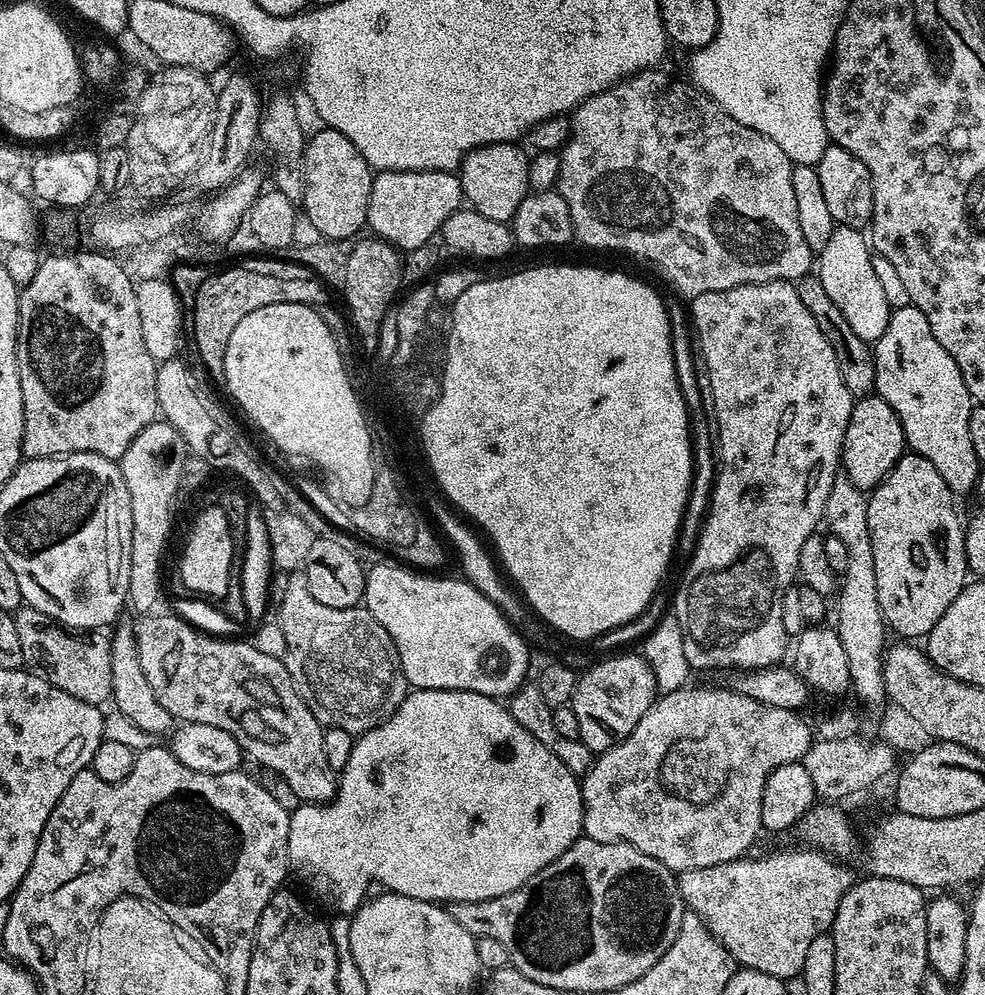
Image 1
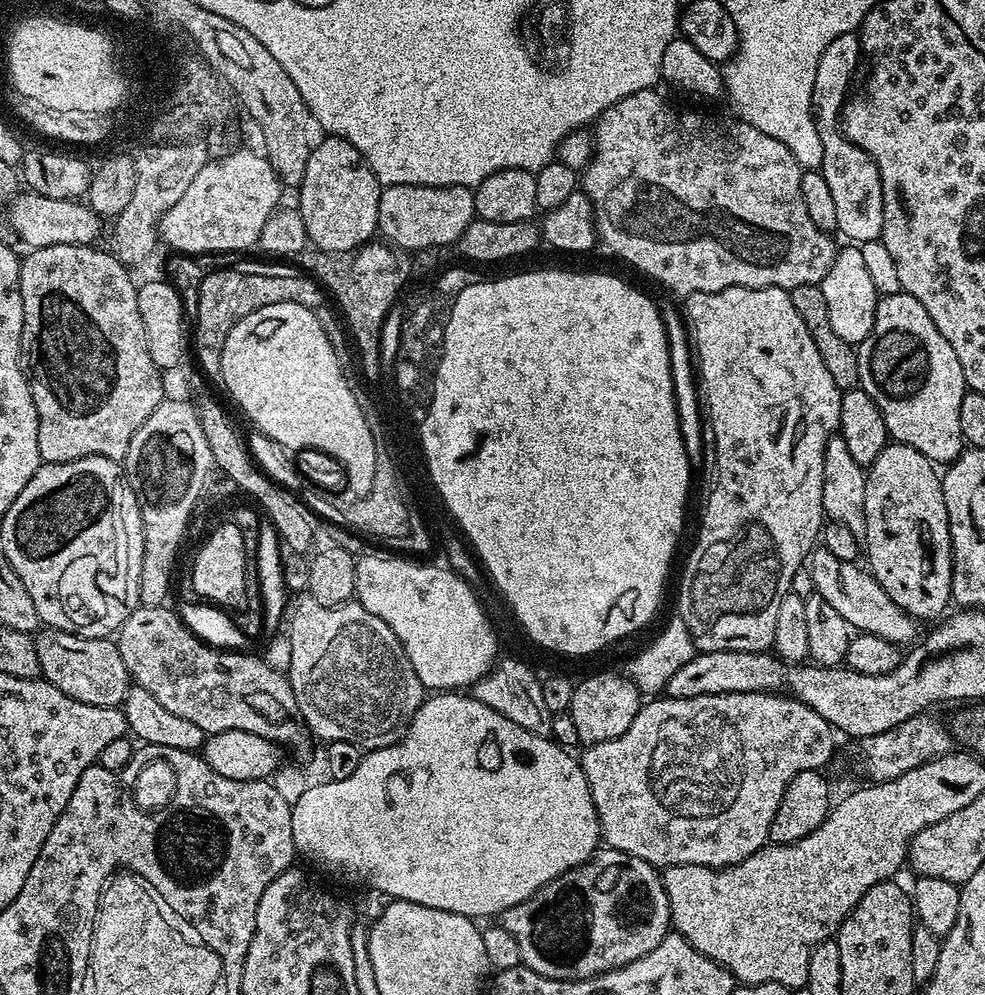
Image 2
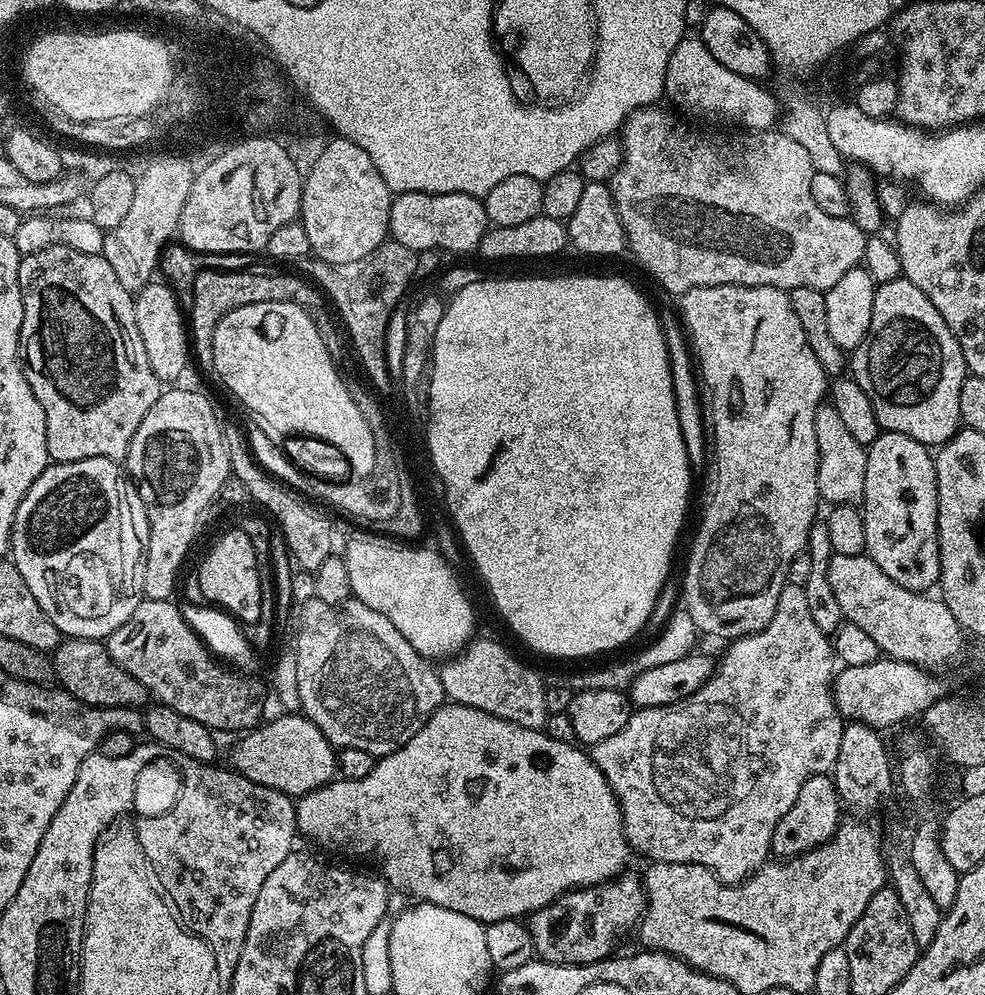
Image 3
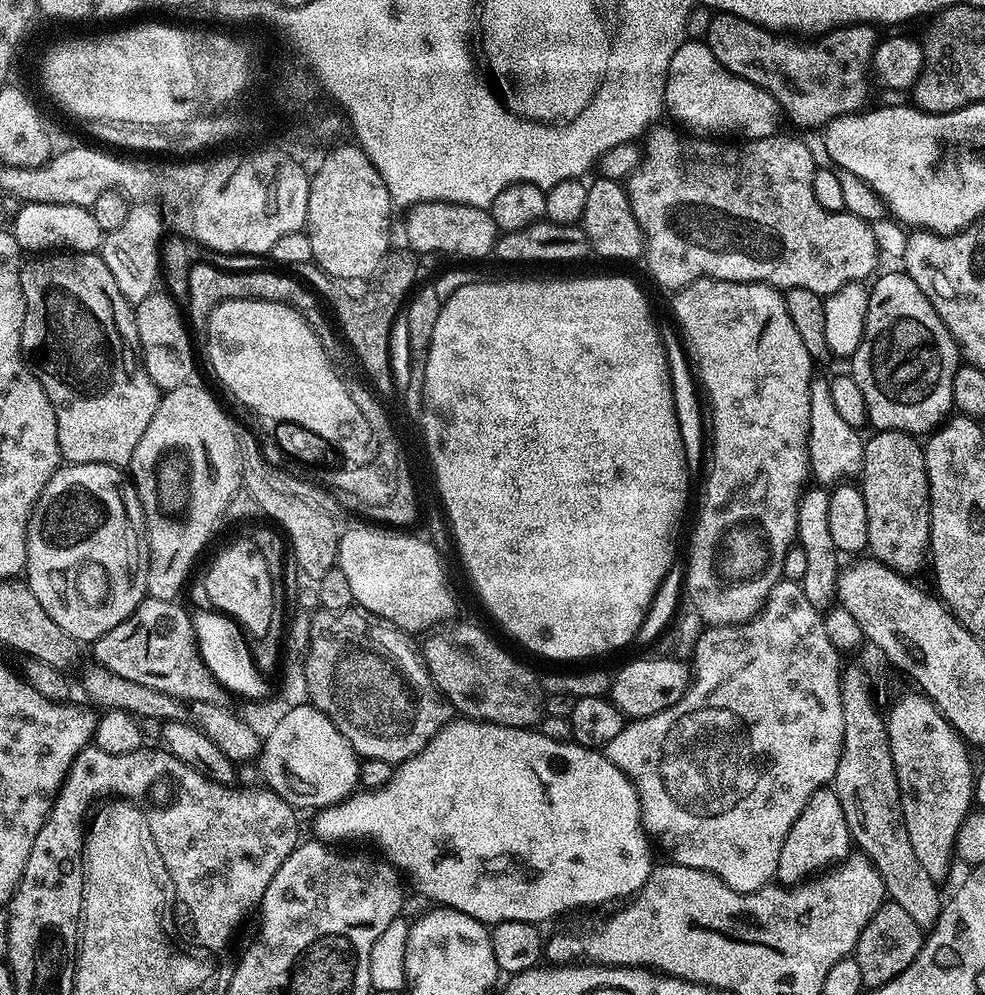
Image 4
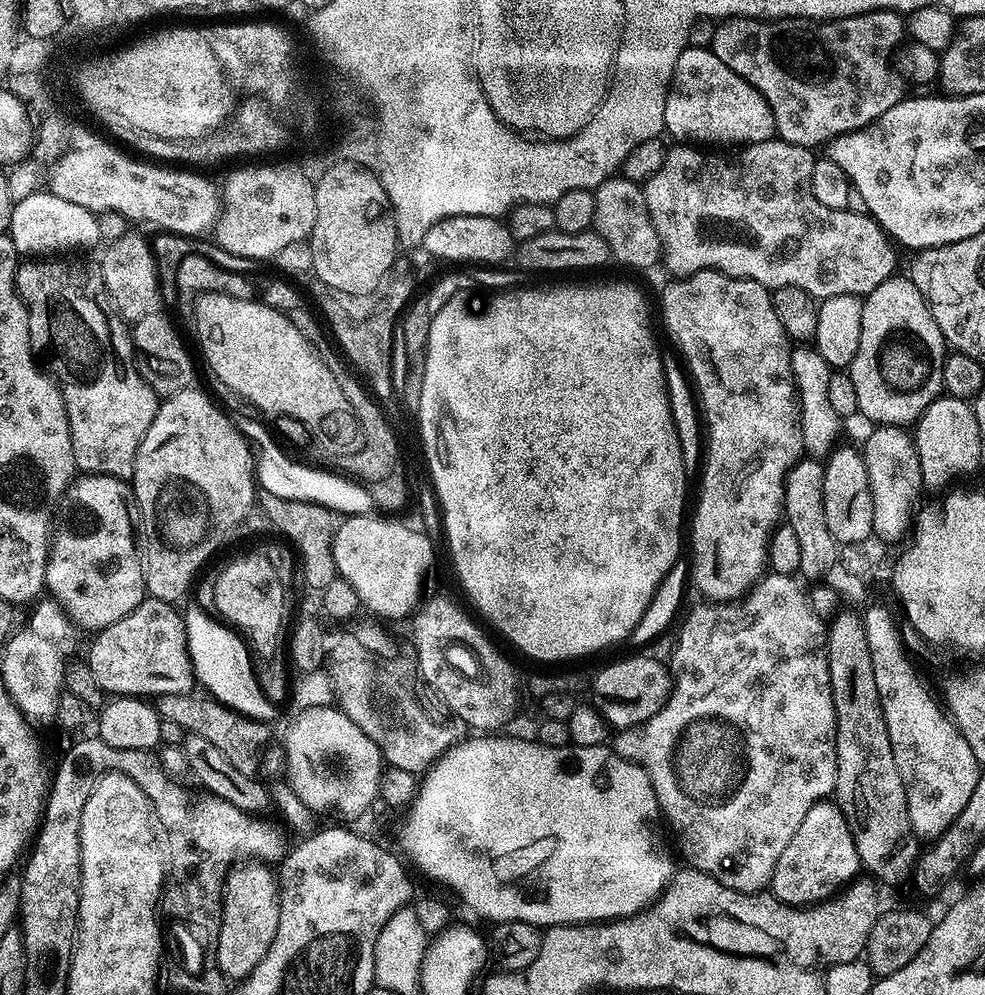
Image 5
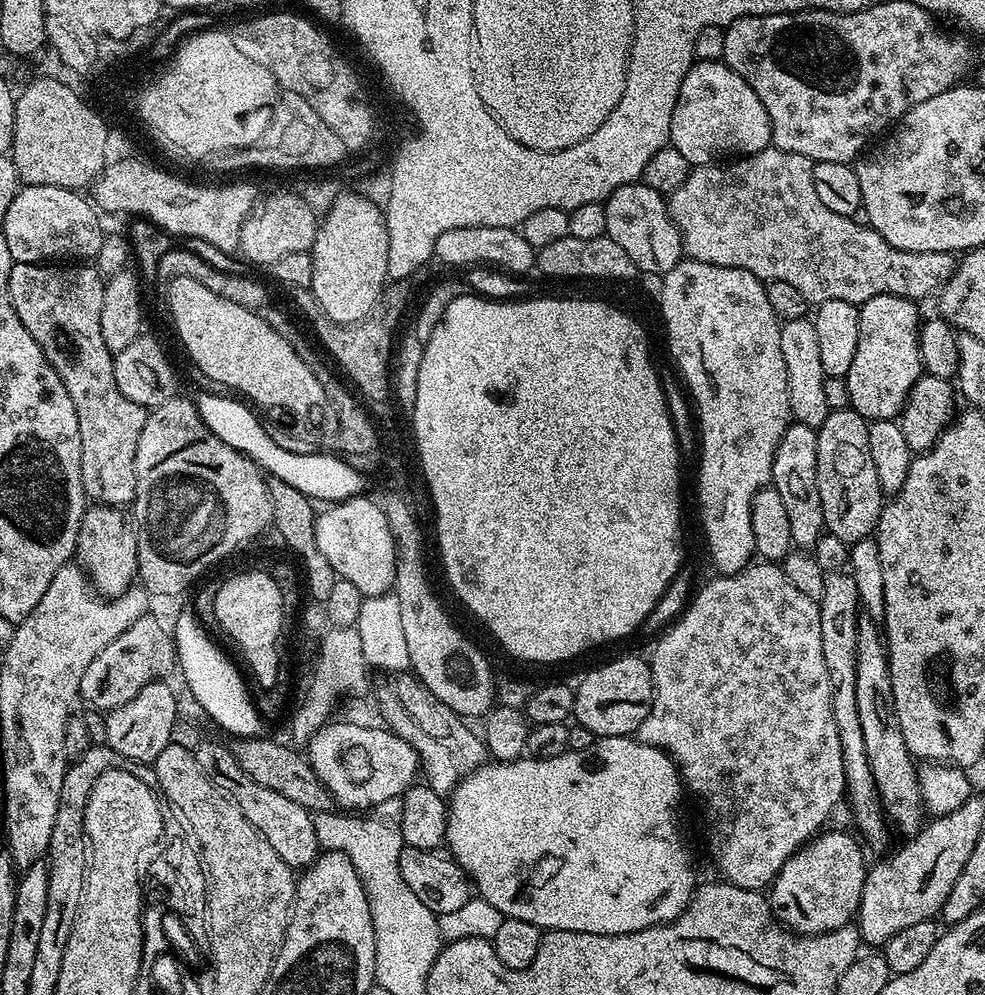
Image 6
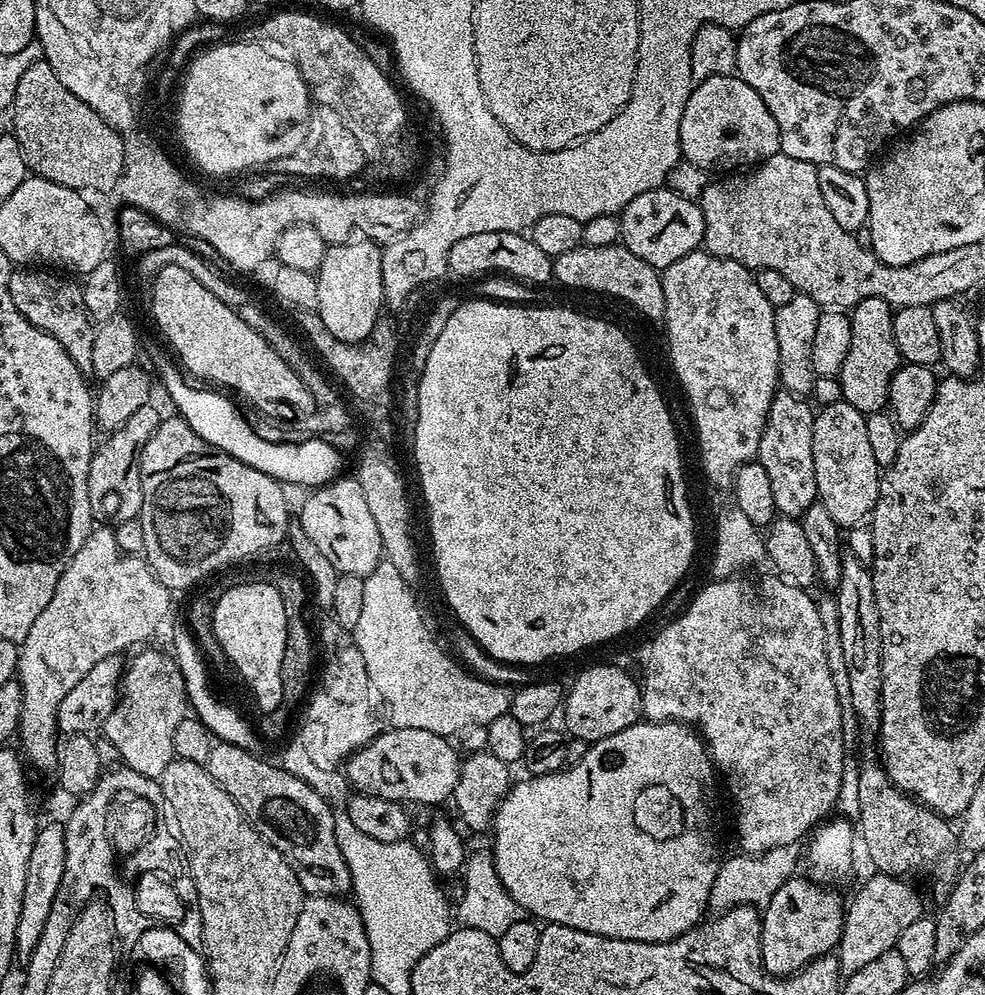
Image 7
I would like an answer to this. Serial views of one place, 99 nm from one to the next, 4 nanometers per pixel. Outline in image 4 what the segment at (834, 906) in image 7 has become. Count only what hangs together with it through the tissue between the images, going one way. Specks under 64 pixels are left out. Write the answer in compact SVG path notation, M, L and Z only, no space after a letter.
M828 786L819 788L810 802L806 802L806 810L798 814L794 826L790 826L786 842L782 842L776 880L784 886L805 883L809 878L847 860L853 848L852 835L846 826L846 814L842 814L842 802L838 802L838 794Z

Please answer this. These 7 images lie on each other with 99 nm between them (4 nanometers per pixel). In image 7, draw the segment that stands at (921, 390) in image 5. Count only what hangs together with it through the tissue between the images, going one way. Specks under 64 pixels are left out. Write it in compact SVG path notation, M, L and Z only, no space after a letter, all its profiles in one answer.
M866 298L850 312L850 350L846 350L846 362L842 362L838 379L844 401L865 414L881 411L887 405L890 382L902 363L894 338L893 311L893 305L882 298Z

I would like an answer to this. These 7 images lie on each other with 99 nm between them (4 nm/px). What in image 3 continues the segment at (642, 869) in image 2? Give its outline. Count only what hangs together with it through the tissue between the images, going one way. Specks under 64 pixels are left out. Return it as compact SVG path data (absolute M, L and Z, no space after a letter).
M621 874L603 884L577 888L563 892L554 902L542 906L527 917L526 925L530 938L534 942L534 950L539 959L548 964L593 964L599 960L609 959L613 955L616 943L639 925L644 917L644 909L648 907L648 896L644 892L644 882L639 875Z

